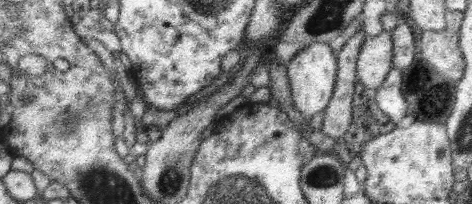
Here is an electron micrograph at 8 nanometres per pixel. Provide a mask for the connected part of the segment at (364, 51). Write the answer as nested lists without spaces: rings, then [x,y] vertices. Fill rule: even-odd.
[[[382,30],[378,36],[364,38],[357,60],[357,80],[366,88],[380,88],[393,67],[391,32]]]

